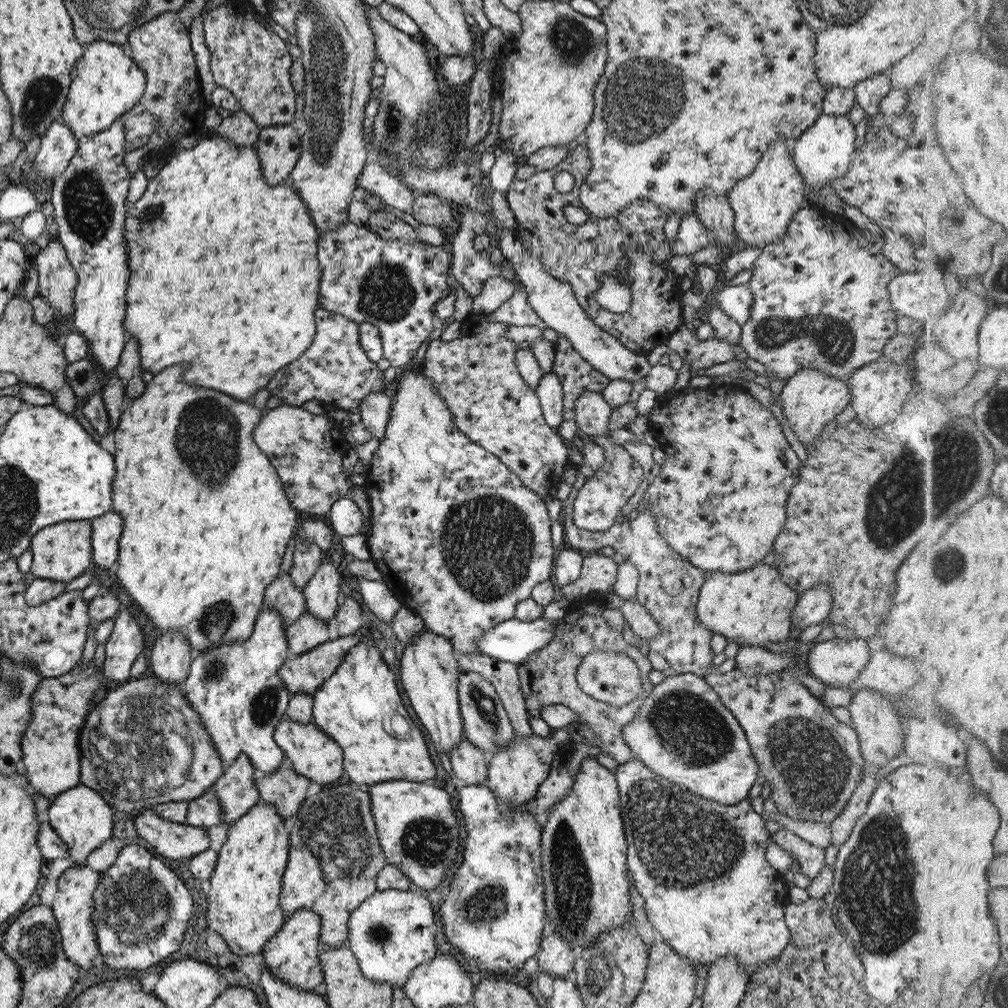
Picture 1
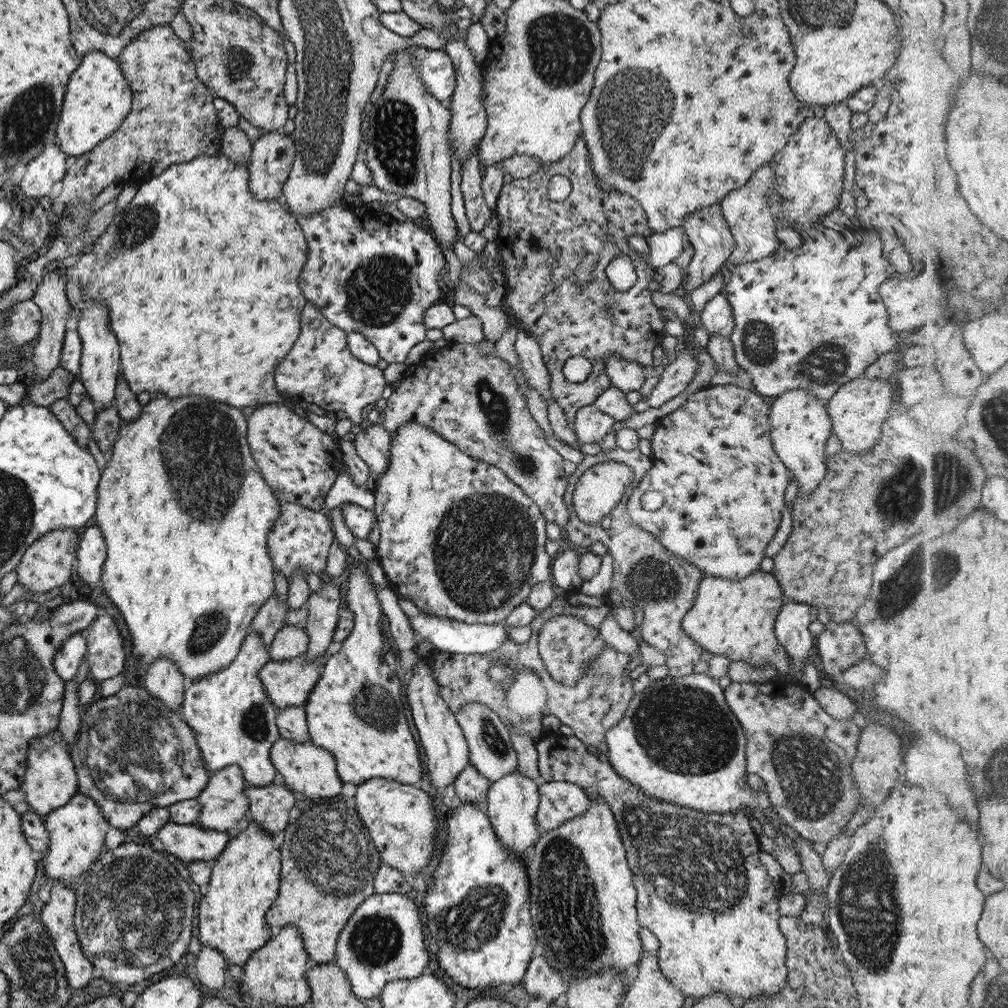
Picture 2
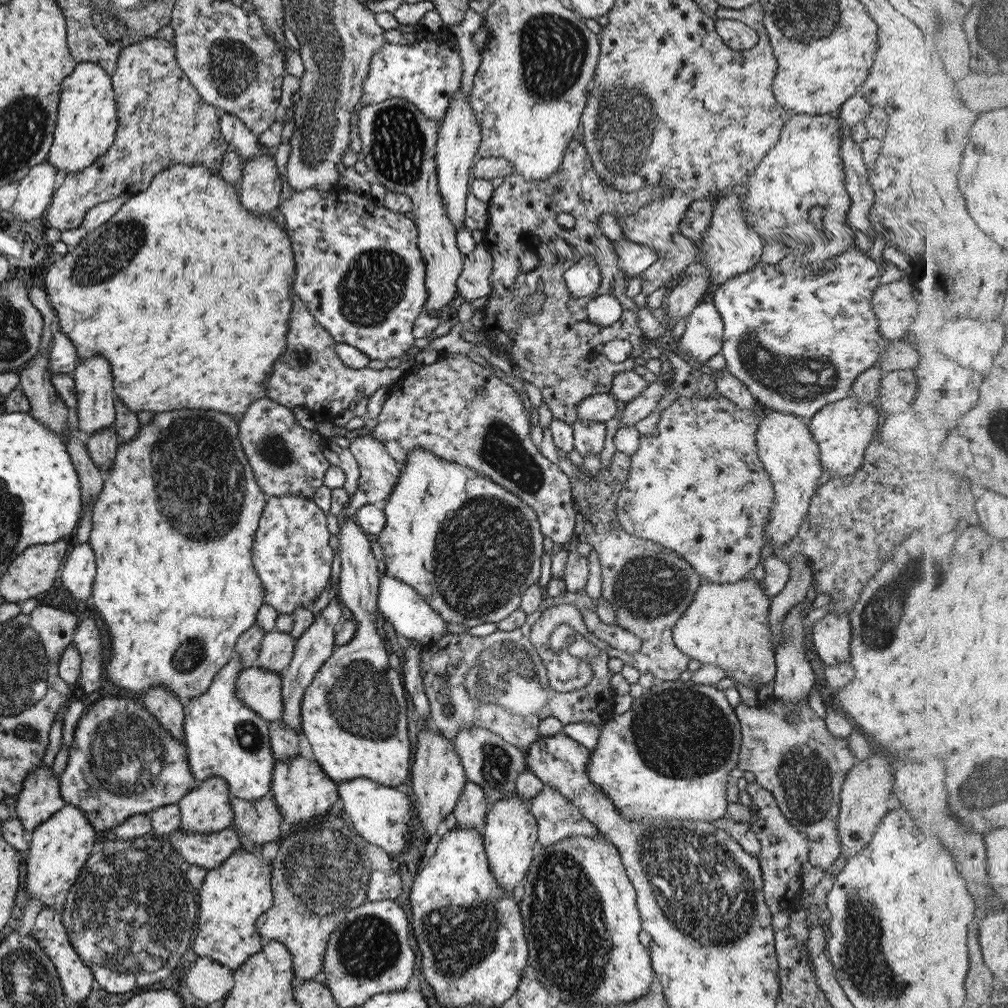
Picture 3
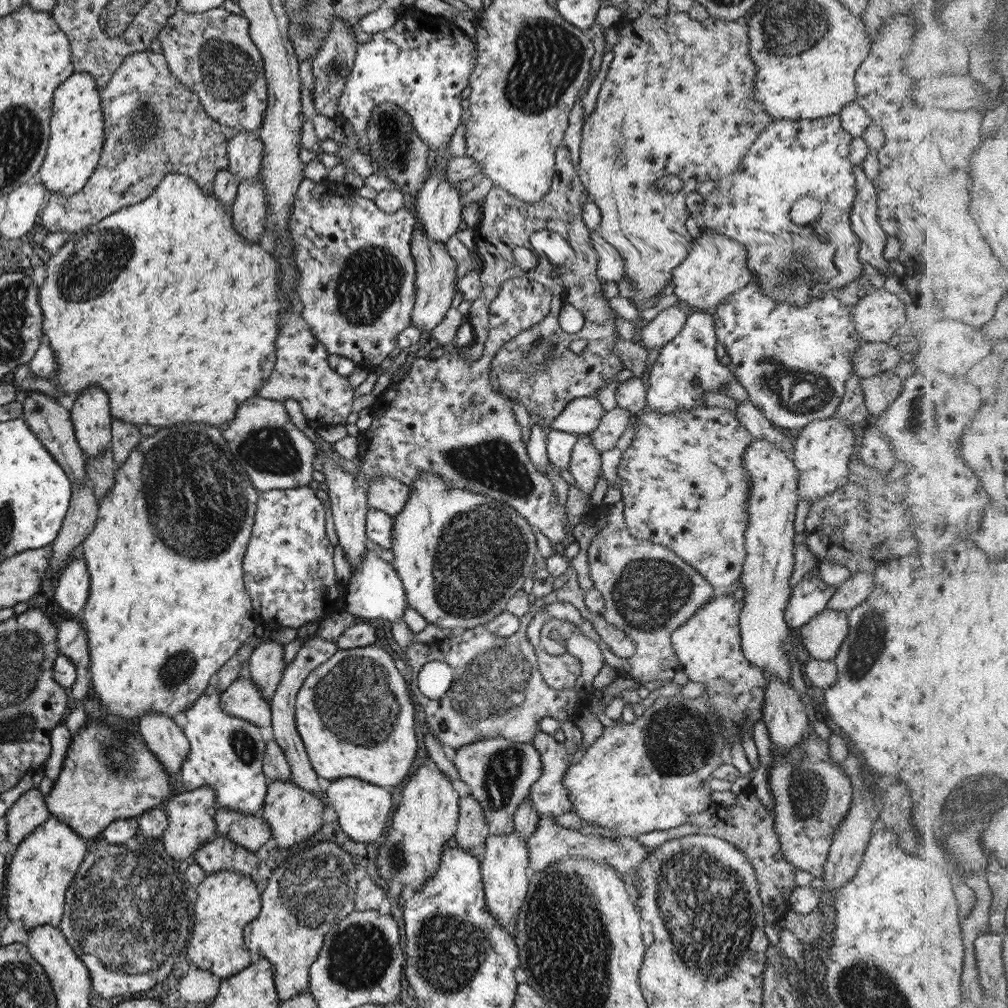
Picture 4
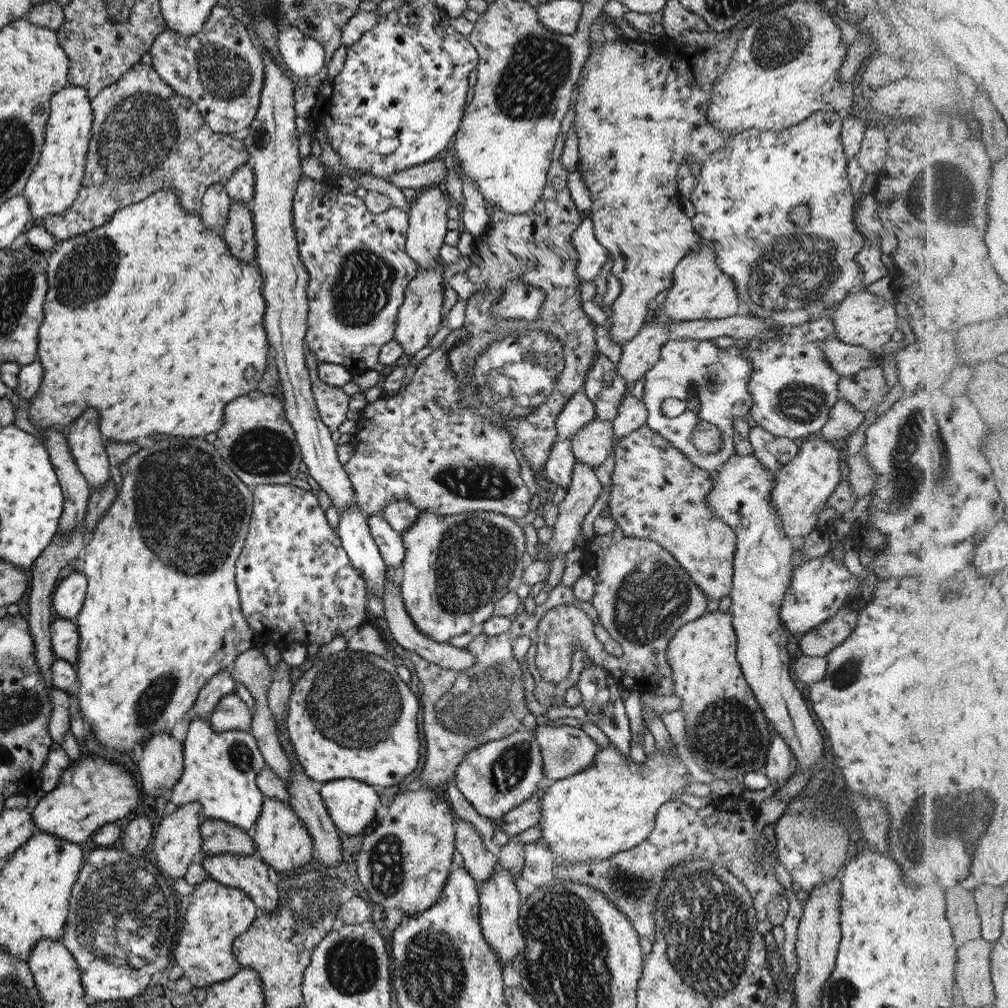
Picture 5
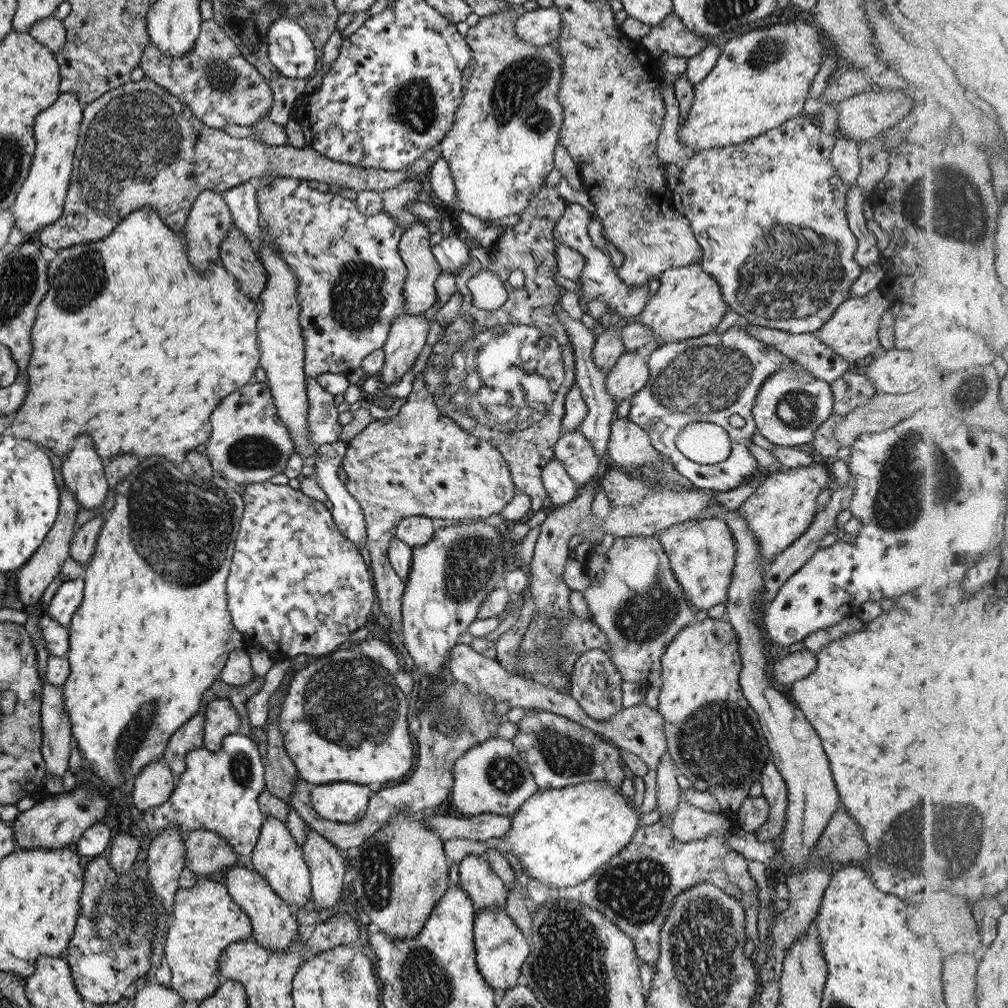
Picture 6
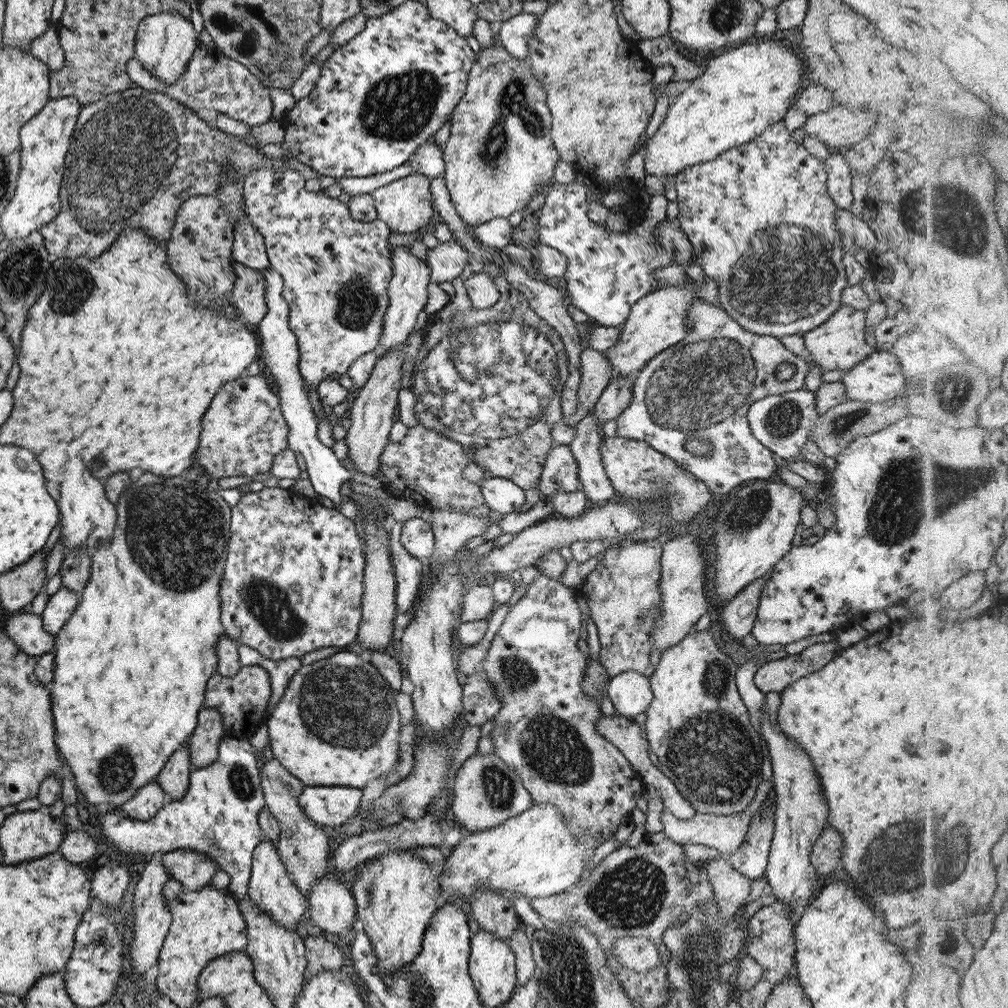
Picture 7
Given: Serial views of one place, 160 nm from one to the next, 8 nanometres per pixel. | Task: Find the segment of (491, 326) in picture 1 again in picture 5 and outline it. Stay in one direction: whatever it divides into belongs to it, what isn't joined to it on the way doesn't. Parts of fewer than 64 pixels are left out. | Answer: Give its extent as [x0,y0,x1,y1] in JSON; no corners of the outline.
[343,346,532,518]

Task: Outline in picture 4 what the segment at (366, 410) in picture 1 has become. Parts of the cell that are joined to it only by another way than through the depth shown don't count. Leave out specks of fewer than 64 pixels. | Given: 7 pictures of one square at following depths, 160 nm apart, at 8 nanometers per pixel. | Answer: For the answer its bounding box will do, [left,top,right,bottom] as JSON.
[365,478,410,518]

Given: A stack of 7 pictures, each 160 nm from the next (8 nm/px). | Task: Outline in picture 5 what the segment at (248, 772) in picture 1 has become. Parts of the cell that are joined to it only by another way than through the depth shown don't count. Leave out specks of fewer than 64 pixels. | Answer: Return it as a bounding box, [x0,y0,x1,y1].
[151,802,204,880]

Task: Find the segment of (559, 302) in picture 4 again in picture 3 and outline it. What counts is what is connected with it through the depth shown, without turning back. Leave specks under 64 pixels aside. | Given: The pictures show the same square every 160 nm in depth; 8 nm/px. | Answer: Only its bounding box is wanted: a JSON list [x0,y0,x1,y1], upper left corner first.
[480,140,664,424]

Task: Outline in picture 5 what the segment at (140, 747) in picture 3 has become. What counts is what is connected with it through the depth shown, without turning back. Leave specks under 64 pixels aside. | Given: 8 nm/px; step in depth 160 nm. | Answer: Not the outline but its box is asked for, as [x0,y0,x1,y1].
[30,755,142,846]

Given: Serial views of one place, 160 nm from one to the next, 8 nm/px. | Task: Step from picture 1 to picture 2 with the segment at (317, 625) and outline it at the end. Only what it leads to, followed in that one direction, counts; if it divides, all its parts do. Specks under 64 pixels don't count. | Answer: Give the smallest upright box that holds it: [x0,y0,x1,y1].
[268,625,308,661]

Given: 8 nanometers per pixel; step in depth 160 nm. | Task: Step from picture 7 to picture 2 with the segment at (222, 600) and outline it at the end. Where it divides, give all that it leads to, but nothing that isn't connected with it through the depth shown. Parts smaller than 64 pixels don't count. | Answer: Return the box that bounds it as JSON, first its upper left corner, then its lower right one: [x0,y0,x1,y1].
[266,504,335,581]

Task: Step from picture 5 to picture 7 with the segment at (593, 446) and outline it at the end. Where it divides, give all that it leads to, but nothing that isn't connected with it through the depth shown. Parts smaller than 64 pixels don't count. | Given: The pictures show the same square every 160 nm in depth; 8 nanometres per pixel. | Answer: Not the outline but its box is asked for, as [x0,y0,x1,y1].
[537,445,578,498]

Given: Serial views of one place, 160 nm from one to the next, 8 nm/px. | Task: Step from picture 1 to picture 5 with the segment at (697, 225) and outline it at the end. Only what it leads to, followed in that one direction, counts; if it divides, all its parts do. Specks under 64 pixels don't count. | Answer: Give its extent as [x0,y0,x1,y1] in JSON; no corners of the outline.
[572,219,608,281]

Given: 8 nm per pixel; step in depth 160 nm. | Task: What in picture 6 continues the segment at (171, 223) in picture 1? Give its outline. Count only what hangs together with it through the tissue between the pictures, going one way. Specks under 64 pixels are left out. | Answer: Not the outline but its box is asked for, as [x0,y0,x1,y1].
[3,205,259,468]

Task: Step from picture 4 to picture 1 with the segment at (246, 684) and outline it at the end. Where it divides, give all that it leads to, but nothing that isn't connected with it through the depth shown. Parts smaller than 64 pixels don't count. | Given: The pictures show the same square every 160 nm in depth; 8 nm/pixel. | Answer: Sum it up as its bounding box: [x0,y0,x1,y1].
[278,633,364,695]

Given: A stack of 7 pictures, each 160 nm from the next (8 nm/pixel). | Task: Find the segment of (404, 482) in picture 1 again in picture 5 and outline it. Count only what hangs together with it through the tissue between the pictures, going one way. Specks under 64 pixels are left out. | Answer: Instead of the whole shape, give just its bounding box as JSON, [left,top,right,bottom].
[398,509,529,643]

